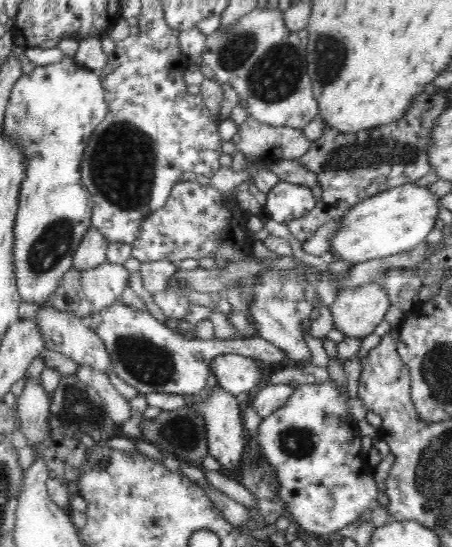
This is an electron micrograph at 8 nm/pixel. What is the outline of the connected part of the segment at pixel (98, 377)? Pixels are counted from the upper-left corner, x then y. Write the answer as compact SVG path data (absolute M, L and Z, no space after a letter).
M79 365L76 372L72 375L80 382L93 386L96 389L98 395L102 397L104 406L110 413L110 418L116 425L123 426L126 420L130 418L129 401L116 390L106 373L86 365Z

